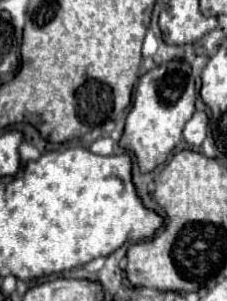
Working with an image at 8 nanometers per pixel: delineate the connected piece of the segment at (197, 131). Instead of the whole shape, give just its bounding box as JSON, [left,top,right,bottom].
[182,112,208,148]

